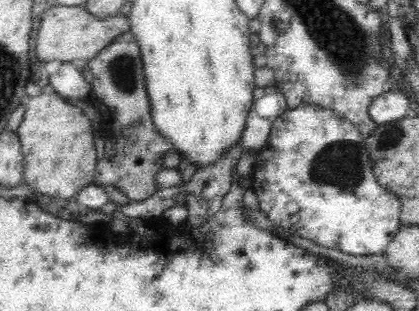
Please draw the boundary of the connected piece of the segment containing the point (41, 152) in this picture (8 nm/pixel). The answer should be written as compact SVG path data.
M50 89L40 95L27 98L23 120L17 129L24 154L23 182L32 186L40 195L71 199L96 177L96 147L91 120L82 112L81 103L62 99Z

